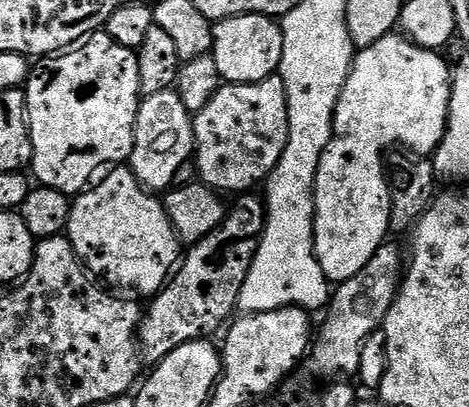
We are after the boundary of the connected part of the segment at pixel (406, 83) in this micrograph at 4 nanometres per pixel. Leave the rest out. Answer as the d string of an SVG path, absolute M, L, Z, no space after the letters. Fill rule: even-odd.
M391 34L380 38L372 46L361 49L355 55L354 65L350 68L348 82L344 82L344 90L338 99L338 105L334 111L334 136L328 142L324 154L320 158L320 170L316 174L316 186L314 187L314 253L320 262L320 270L324 270L327 280L331 282L341 282L352 278L352 274L360 274L364 266L368 266L368 258L380 250L380 246L387 243L388 233L390 232L390 186L388 176L382 173L382 151L390 148L399 140L406 148L411 148L414 152L426 152L433 154L439 142L446 133L446 119L450 113L450 82L452 79L452 68L448 63L441 60L437 51L422 48L413 40L402 34Z

